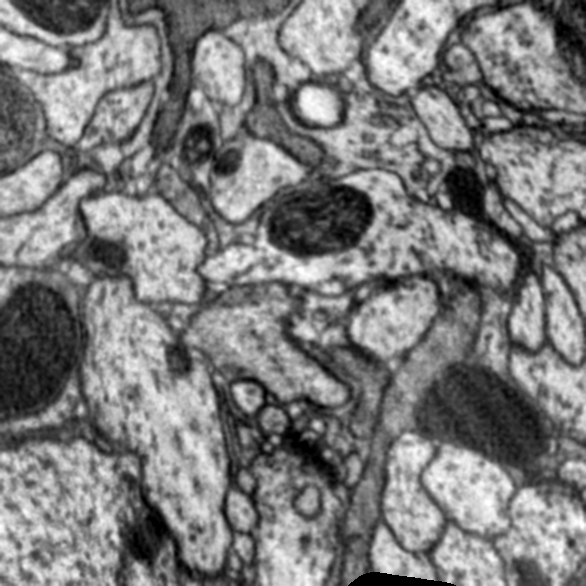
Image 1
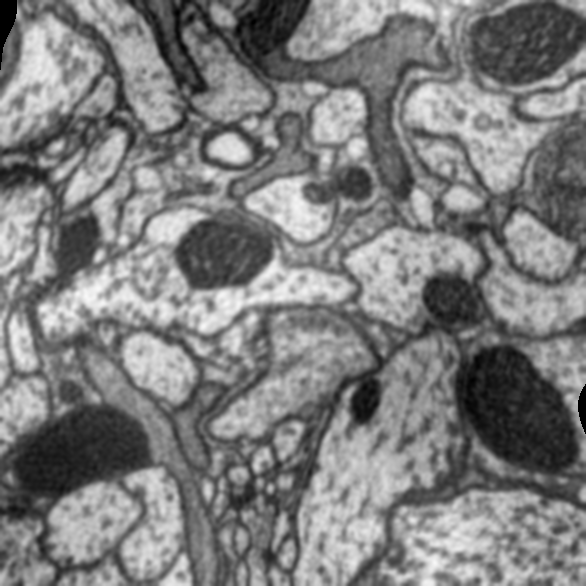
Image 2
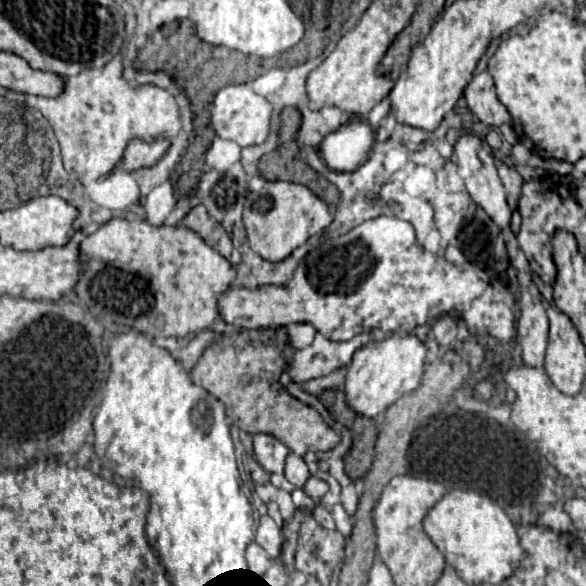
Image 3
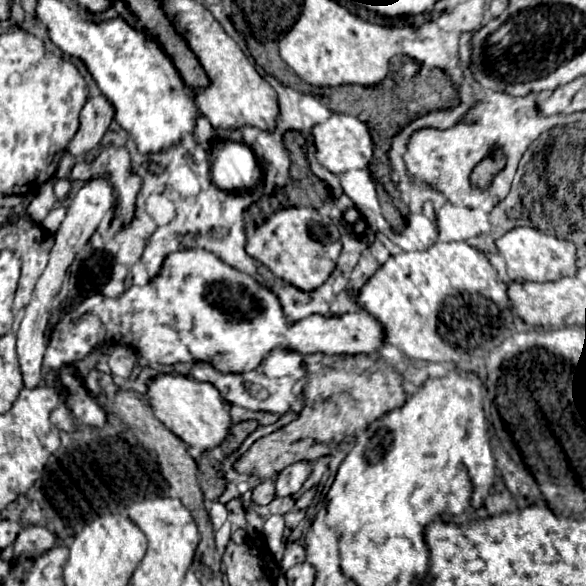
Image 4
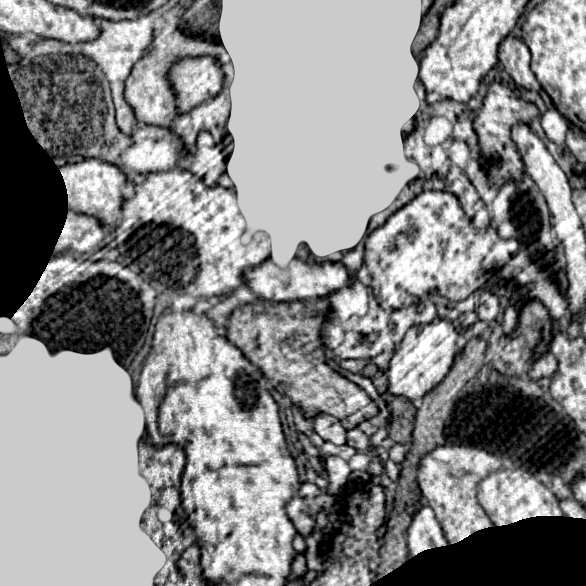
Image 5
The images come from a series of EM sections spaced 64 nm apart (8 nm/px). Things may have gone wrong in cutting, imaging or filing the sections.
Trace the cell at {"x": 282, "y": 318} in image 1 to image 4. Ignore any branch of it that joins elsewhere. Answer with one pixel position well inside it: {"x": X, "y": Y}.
{"x": 346, "y": 393}

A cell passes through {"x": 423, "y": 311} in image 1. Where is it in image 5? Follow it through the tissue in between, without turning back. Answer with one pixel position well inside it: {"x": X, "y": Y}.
{"x": 425, "y": 357}

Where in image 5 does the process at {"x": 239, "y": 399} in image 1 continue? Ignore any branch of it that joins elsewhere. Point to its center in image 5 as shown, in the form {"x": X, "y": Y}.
{"x": 329, "y": 428}

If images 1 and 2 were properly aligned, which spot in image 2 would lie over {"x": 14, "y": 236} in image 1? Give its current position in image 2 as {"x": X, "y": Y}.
{"x": 535, "y": 303}

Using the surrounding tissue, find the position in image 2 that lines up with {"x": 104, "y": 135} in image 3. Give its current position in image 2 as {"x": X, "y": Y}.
{"x": 483, "y": 148}

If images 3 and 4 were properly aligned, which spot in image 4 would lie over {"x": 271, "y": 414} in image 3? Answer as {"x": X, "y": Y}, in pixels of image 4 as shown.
{"x": 301, "y": 437}

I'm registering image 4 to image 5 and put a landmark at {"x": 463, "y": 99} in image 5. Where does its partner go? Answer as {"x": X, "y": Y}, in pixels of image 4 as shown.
{"x": 157, "y": 153}

